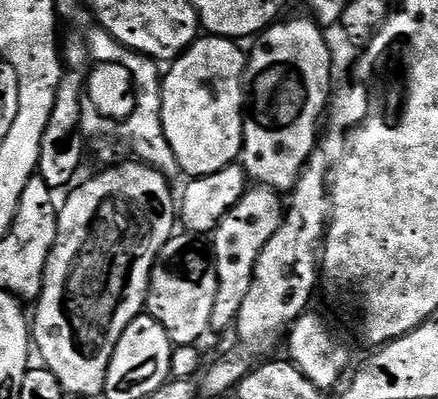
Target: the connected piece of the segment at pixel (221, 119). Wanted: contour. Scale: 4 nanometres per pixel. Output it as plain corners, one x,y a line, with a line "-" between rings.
201,36
181,57
167,66
160,87
160,114
170,151
180,164
181,174
189,178
214,175
222,167
237,164
244,147
244,63
245,50
240,50
230,37

